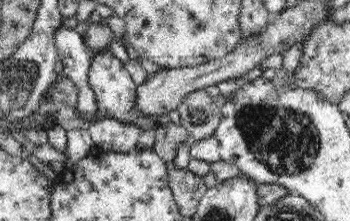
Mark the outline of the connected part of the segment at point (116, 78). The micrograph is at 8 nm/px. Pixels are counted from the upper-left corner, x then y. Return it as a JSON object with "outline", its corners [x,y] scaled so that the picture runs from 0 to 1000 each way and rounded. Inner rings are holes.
{"outline":[[[311,217],[294,231],[280,231],[263,249],[263,276],[257,285],[257,321],[251,321],[251,371],[269,407],[277,439],[277,475],[291,525],[314,534],[320,543],[349,552],[351,566],[377,566],[389,579],[411,593],[443,584],[449,575],[449,548],[437,529],[414,529],[389,475],[389,403],[371,335],[354,308],[354,281],[331,262]]]}

